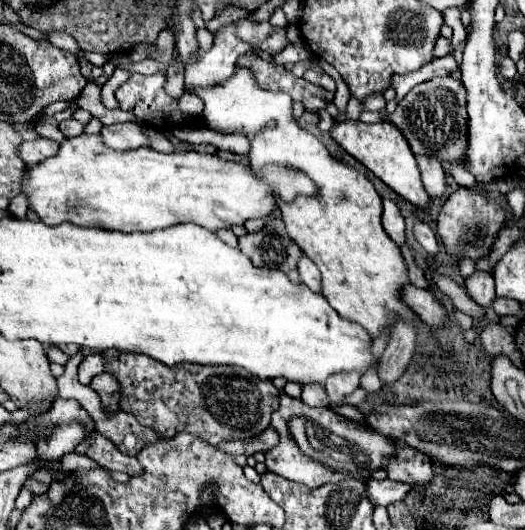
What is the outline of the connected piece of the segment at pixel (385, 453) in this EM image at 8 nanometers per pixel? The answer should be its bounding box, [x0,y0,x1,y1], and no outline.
[265,393,395,489]

